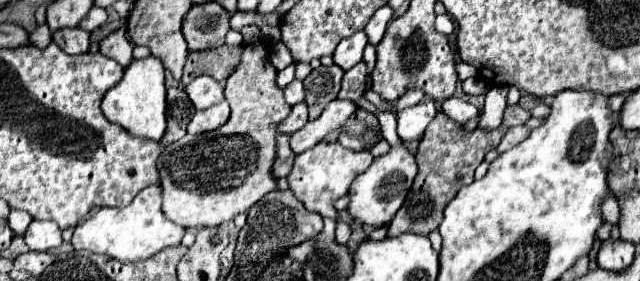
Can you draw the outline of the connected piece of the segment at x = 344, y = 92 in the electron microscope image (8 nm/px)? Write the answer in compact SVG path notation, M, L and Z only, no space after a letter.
M361 61L357 67L351 67L349 71L345 71L343 75L343 85L339 91L337 99L347 99L347 101L357 101L367 87L367 79L365 79L365 63Z

